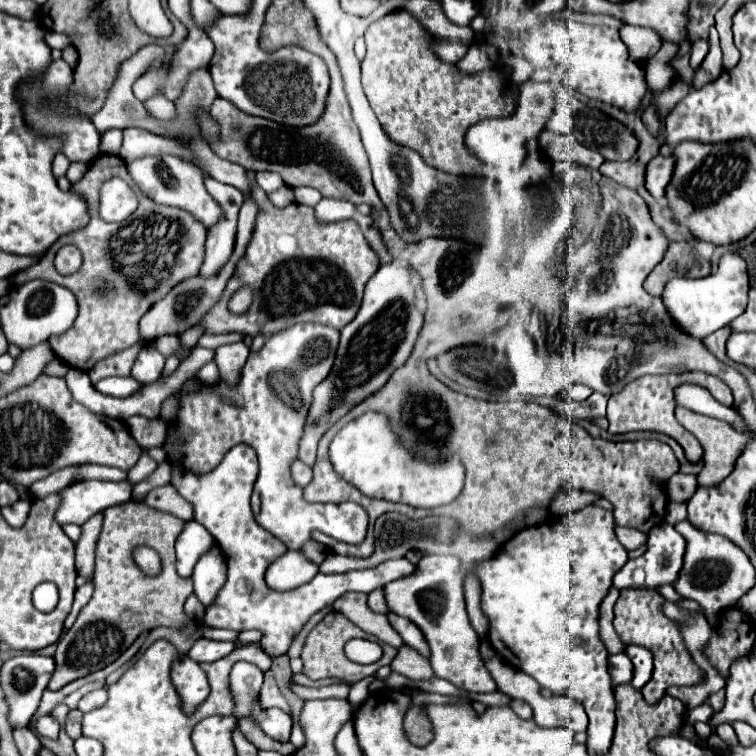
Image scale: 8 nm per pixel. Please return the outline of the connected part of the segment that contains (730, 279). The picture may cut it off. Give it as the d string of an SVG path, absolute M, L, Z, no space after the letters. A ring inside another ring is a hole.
M727 252L717 272L705 276L705 278L673 278L665 284L665 290L661 294L661 300L667 308L667 314L671 316L673 324L687 332L687 336L705 338L711 332L727 326L731 320L735 320L747 306L747 292L749 292L749 278L747 278L747 266L745 260L739 258L735 252Z

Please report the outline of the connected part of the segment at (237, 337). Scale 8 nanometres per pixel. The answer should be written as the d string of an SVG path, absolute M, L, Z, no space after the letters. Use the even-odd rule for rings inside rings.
M203 334L199 338L197 345L215 350L217 346L231 344L231 342L241 342L241 340L243 340L241 334Z

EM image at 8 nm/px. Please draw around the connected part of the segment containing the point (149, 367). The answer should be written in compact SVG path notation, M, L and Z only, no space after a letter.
M145 346L143 352L139 352L139 358L135 360L131 376L135 380L139 380L141 384L151 384L151 382L159 380L163 364L165 364L165 356L159 354L155 348Z

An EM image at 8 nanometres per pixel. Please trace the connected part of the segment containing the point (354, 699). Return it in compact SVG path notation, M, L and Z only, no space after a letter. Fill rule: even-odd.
M369 676L355 684L352 684L349 691L348 701L352 705L359 705L368 697L368 686L376 679L375 676Z

